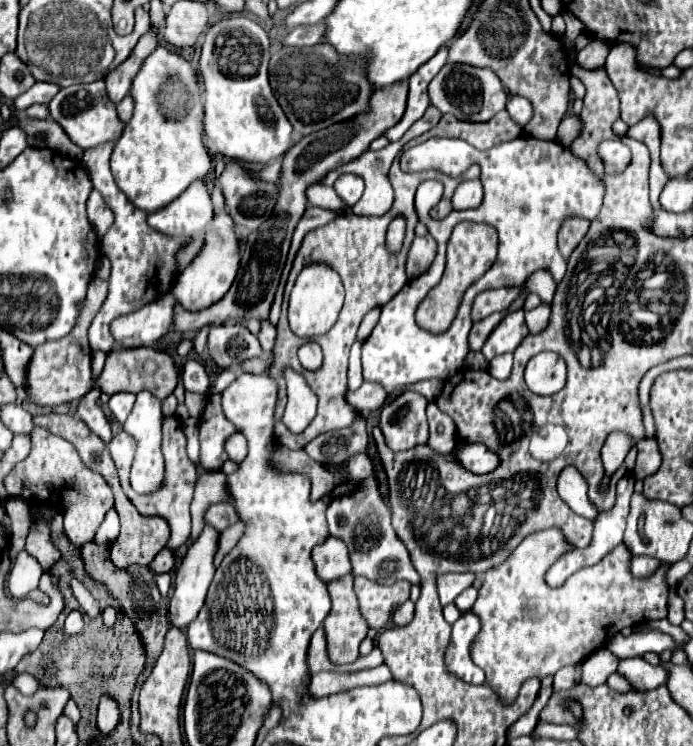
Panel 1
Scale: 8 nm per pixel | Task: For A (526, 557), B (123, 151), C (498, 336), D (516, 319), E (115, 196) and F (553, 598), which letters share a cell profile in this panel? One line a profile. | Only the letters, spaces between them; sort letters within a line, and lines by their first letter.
A F
B
C D
E

